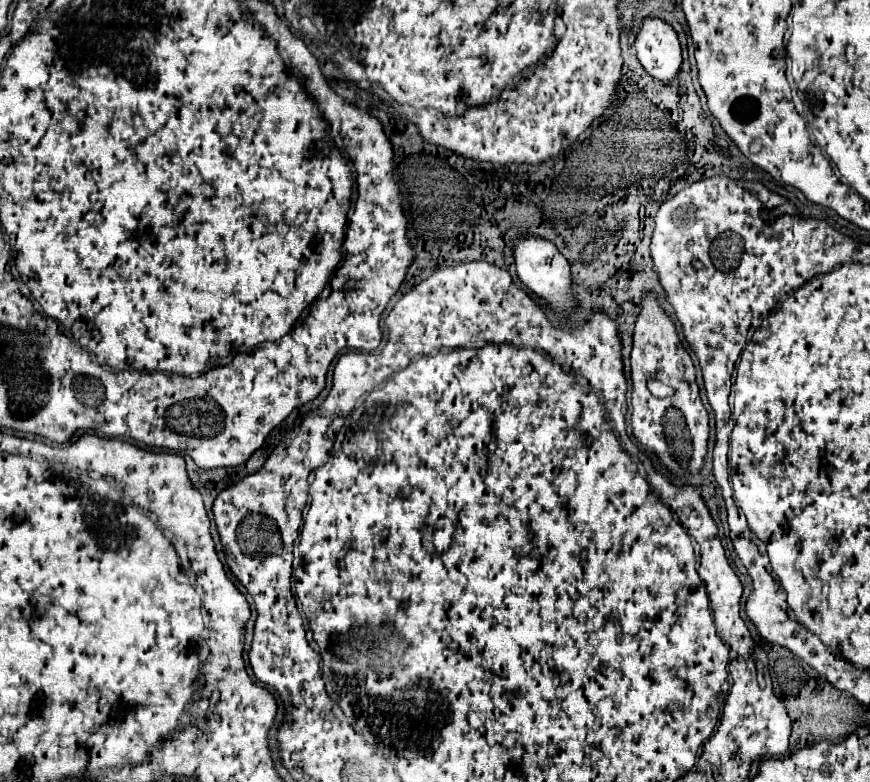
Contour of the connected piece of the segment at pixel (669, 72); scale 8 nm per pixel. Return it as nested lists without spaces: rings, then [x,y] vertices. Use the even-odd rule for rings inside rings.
[[[646,18],[634,46],[640,64],[652,78],[664,84],[678,78],[682,70],[682,48],[670,24],[658,18]]]

